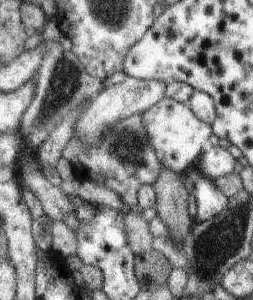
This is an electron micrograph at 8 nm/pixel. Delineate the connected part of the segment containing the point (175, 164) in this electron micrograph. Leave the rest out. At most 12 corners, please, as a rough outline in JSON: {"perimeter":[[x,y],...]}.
{"perimeter":[[167,96],[144,124],[165,170],[185,173],[214,125]]}

